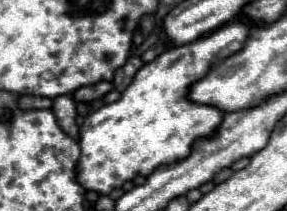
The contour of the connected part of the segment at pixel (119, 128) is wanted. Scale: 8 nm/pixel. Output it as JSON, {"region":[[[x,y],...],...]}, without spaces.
{"region":[[[244,23],[224,25],[186,47],[166,49],[152,63],[144,65],[118,101],[102,105],[84,119],[78,137],[82,153],[76,167],[76,181],[86,191],[108,195],[138,175],[150,175],[162,163],[184,159],[194,139],[214,135],[224,113],[210,105],[192,103],[188,89],[206,75],[208,65],[238,53],[248,39],[248,31],[250,25]]]}

